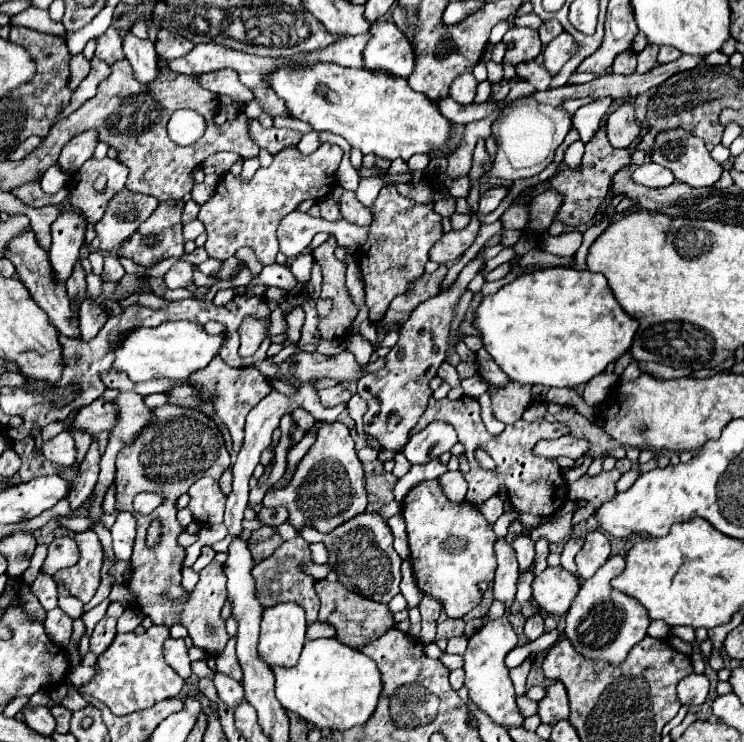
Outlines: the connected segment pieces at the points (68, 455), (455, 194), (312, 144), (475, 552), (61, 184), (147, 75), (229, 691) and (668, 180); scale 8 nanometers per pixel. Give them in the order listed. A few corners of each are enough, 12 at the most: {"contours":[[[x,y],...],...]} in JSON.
{"contours":[[[71,433],[41,443],[41,453],[49,461],[73,465],[75,445]],[[468,176],[459,177],[448,194],[454,199],[467,198],[471,189]],[[317,131],[303,135],[297,149],[301,153],[313,153],[321,141]],[[437,479],[401,513],[419,591],[447,617],[495,577],[493,525]],[[58,165],[51,166],[40,185],[48,194],[66,186],[68,177]],[[129,33],[123,51],[141,85],[157,77],[157,53],[149,39]],[[215,673],[213,683],[221,701],[231,709],[243,699],[243,685]],[[643,163],[631,173],[635,183],[651,189],[675,181],[669,169]]]}

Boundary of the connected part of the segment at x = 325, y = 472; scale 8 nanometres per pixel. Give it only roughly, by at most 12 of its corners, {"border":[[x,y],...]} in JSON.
{"border":[[343,423],[315,445],[263,507],[319,533],[367,507],[363,463]]}

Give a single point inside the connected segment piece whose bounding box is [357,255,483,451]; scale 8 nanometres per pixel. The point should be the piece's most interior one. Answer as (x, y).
(397, 395)

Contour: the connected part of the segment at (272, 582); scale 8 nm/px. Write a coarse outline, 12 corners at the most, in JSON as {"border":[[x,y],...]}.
{"border":[[303,537],[285,541],[257,563],[257,599],[273,607],[299,603],[317,621],[315,579]]}

